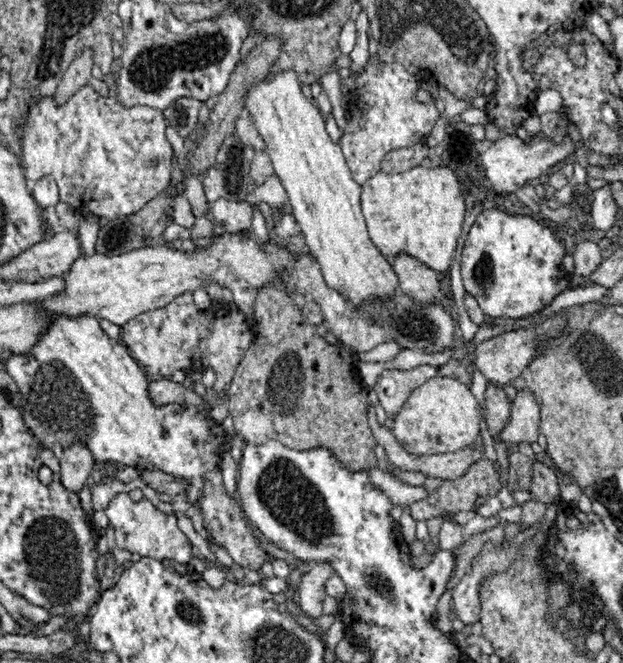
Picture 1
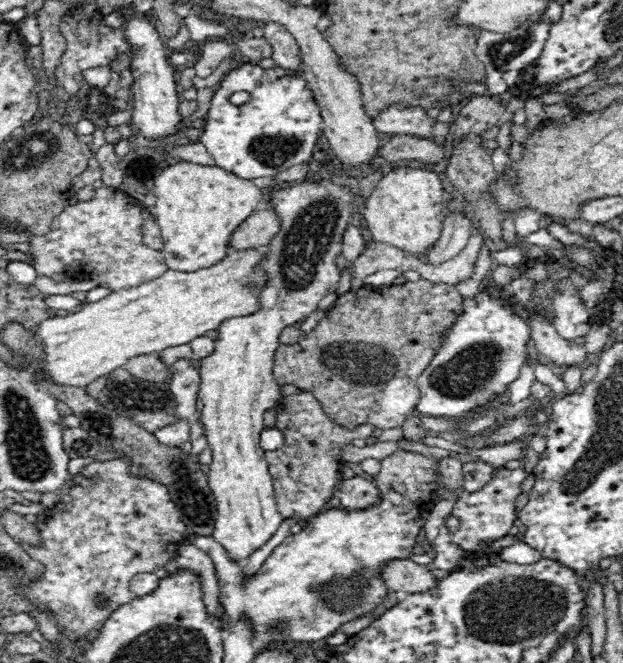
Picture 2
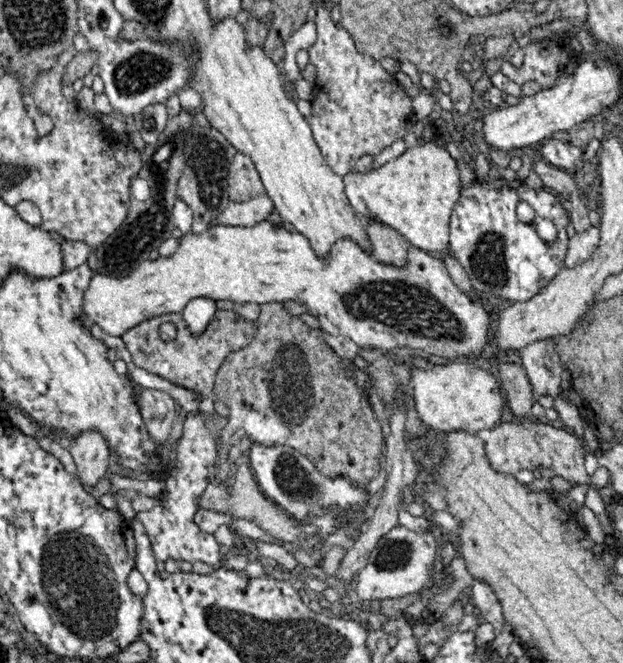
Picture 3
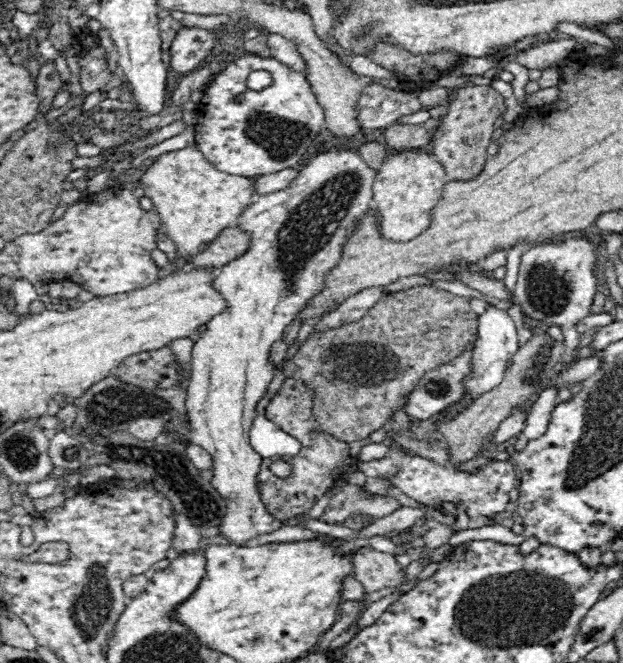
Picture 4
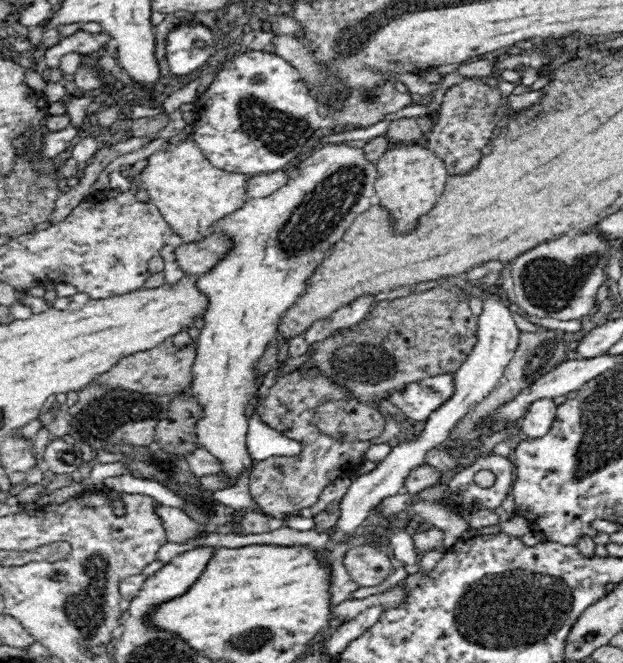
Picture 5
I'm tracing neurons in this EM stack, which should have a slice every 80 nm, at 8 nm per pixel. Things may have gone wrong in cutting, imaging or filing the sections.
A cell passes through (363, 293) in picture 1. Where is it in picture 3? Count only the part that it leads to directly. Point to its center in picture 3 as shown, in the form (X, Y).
(242, 98)

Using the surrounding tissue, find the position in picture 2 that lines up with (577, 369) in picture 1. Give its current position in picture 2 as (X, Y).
(374, 71)

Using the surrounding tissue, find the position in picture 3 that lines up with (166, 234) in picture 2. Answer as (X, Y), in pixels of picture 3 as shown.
(378, 169)

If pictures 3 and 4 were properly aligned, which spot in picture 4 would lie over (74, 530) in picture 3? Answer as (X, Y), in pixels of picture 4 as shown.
(459, 604)

